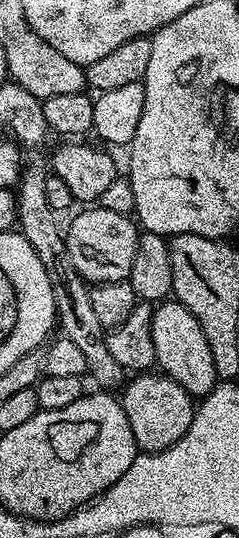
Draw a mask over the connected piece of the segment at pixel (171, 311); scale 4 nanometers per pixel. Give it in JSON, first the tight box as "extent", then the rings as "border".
{"extent":[151,301,219,397],"border":[[[162,301],[154,306],[151,341],[155,341],[156,366],[179,385],[183,385],[189,395],[204,397],[219,382],[215,360],[211,357],[211,348],[207,346],[207,337],[203,337],[199,321],[182,303]]]}

